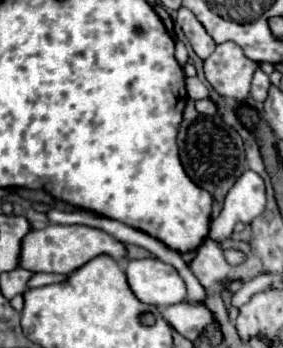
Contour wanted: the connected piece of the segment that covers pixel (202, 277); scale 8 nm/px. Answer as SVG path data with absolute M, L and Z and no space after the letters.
M209 238L197 248L197 254L189 262L189 268L197 276L203 288L223 282L231 272L231 266L227 264L223 250Z

